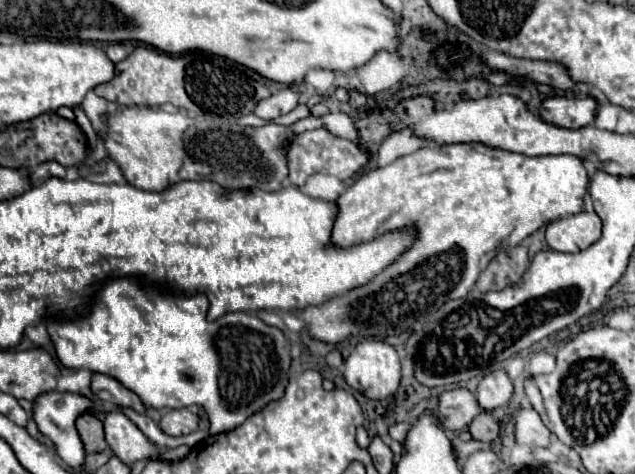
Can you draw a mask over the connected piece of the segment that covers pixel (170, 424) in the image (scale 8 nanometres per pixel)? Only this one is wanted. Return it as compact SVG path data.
M173 409L165 413L165 417L159 421L159 427L173 437L179 435L189 435L197 431L197 415L193 415L189 409Z

